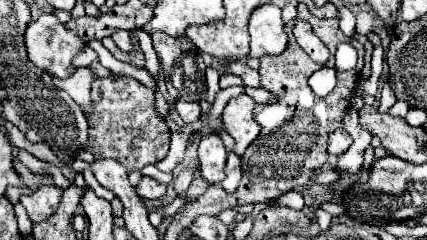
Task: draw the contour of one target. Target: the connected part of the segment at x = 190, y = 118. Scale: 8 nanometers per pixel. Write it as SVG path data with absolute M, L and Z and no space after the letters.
M175 101L175 111L179 113L179 117L185 121L185 123L193 123L201 117L201 109L199 109L199 103L187 103L187 101Z

